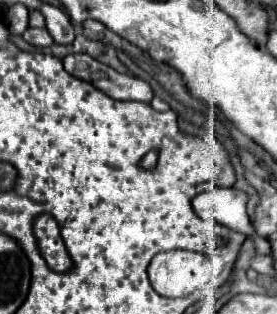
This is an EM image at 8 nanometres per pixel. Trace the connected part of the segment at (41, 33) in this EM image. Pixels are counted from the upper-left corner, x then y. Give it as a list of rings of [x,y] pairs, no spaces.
[[[27,29],[23,33],[23,39],[35,47],[49,47],[53,43],[53,37],[49,35],[47,29]]]

